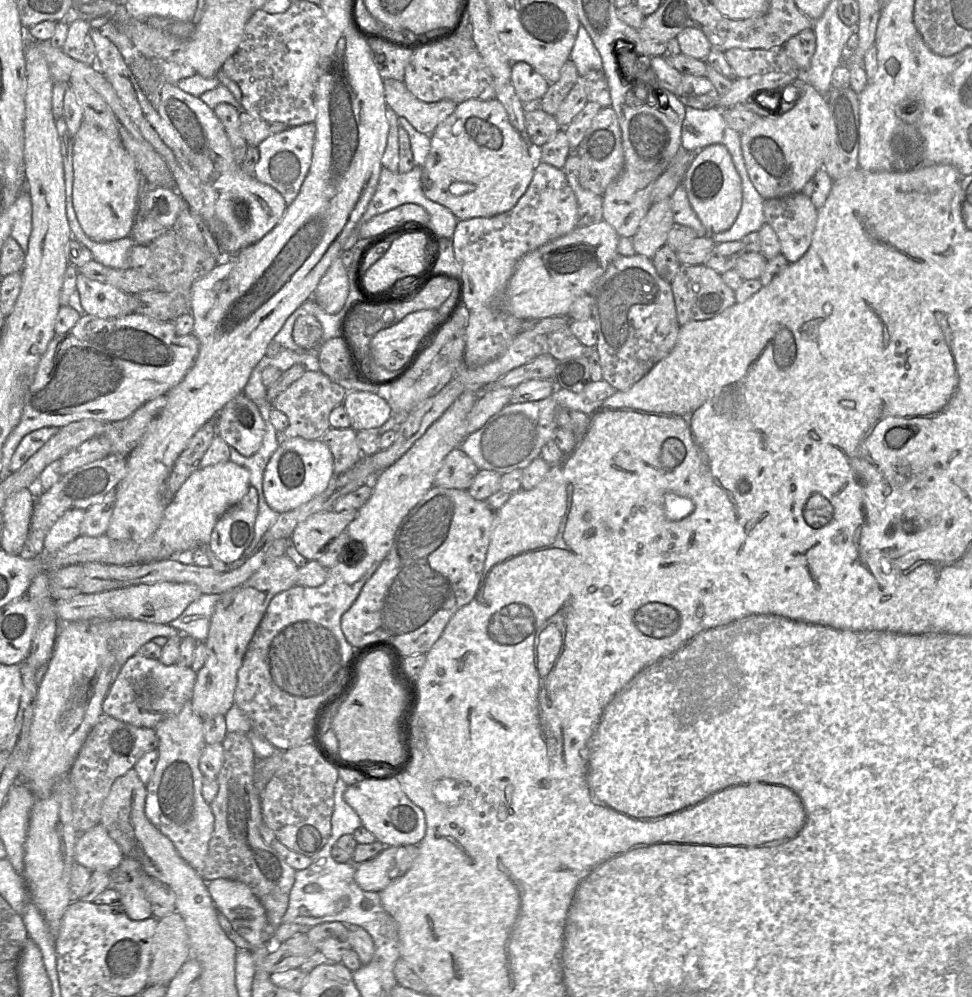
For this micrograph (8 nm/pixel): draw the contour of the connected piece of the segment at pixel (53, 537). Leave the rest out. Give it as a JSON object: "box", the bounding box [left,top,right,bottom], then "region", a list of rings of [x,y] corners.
{"box":[44,508,85,553],"region":[[[80,508],[68,510],[55,522],[45,536],[44,553],[54,553],[81,535],[85,511]]]}

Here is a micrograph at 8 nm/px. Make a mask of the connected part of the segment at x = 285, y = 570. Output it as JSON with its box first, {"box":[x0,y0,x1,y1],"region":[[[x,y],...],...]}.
{"box":[191,554,299,720],"region":[[[285,554],[270,563],[265,563],[244,583],[220,595],[212,618],[208,637],[204,641],[207,656],[203,667],[197,672],[196,682],[191,695],[193,710],[204,720],[215,715],[226,715],[234,705],[234,693],[237,686],[237,674],[255,631],[257,630],[271,600],[280,592],[297,585],[299,568]]]}

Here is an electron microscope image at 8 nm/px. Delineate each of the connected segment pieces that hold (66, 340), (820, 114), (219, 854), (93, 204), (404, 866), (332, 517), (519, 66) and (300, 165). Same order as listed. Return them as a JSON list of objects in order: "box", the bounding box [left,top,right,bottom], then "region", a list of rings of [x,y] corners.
[{"box":[1,313,199,478],"region":[[[130,313],[126,316],[102,319],[94,315],[83,314],[80,320],[64,334],[56,334],[49,342],[48,347],[41,357],[38,368],[34,377],[34,381],[30,387],[29,393],[25,399],[24,408],[20,418],[20,422],[7,437],[2,447],[1,462],[1,478],[5,477],[9,472],[9,466],[12,456],[19,443],[28,433],[47,426],[64,427],[68,424],[82,419],[94,419],[103,422],[114,422],[129,417],[145,402],[152,400],[160,395],[166,394],[172,387],[177,385],[192,367],[199,350],[199,343],[193,334],[180,336],[176,333],[173,322],[159,322],[146,315],[140,313]]]},{"box":[741,83,834,199],"region":[[[805,83],[796,105],[783,115],[759,116],[753,125],[741,133],[741,147],[749,178],[764,199],[781,198],[802,192],[817,170],[823,167],[824,159],[834,137],[834,123],[826,96],[810,83]]]},{"box":[201,732,296,929],"region":[[[227,732],[222,745],[224,763],[217,777],[219,790],[210,803],[214,815],[214,831],[201,876],[205,881],[225,878],[245,883],[263,905],[268,924],[277,929],[288,908],[296,870],[267,845],[261,836],[261,798],[254,785],[255,755],[247,734]]]},{"box":[73,121,142,242],"region":[[[83,121],[73,138],[73,171],[73,206],[85,234],[97,242],[130,236],[142,192],[142,176],[121,140],[112,139]]]},{"box":[354,845,418,892],"region":[[[391,845],[385,847],[373,858],[355,865],[354,881],[365,891],[380,892],[390,883],[401,877],[412,865],[418,854],[418,845]]]},{"box":[291,509,357,561],"region":[[[331,509],[310,515],[296,526],[291,535],[296,550],[308,561],[317,560],[332,540],[346,532],[357,514],[356,509],[341,512]]]},{"box":[511,62,550,106],"region":[[[525,62],[512,63],[511,82],[525,106],[538,105],[550,86],[542,75]]]},{"box":[253,123,315,206],"region":[[[308,123],[270,135],[258,145],[260,155],[253,176],[259,182],[276,189],[287,206],[297,197],[311,166],[315,133],[315,125]]]}]

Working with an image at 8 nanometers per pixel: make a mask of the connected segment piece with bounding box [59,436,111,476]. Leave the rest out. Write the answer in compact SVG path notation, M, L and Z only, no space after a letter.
M105 436L93 437L75 447L59 459L59 473L62 476L77 467L102 459L110 453L111 444Z

